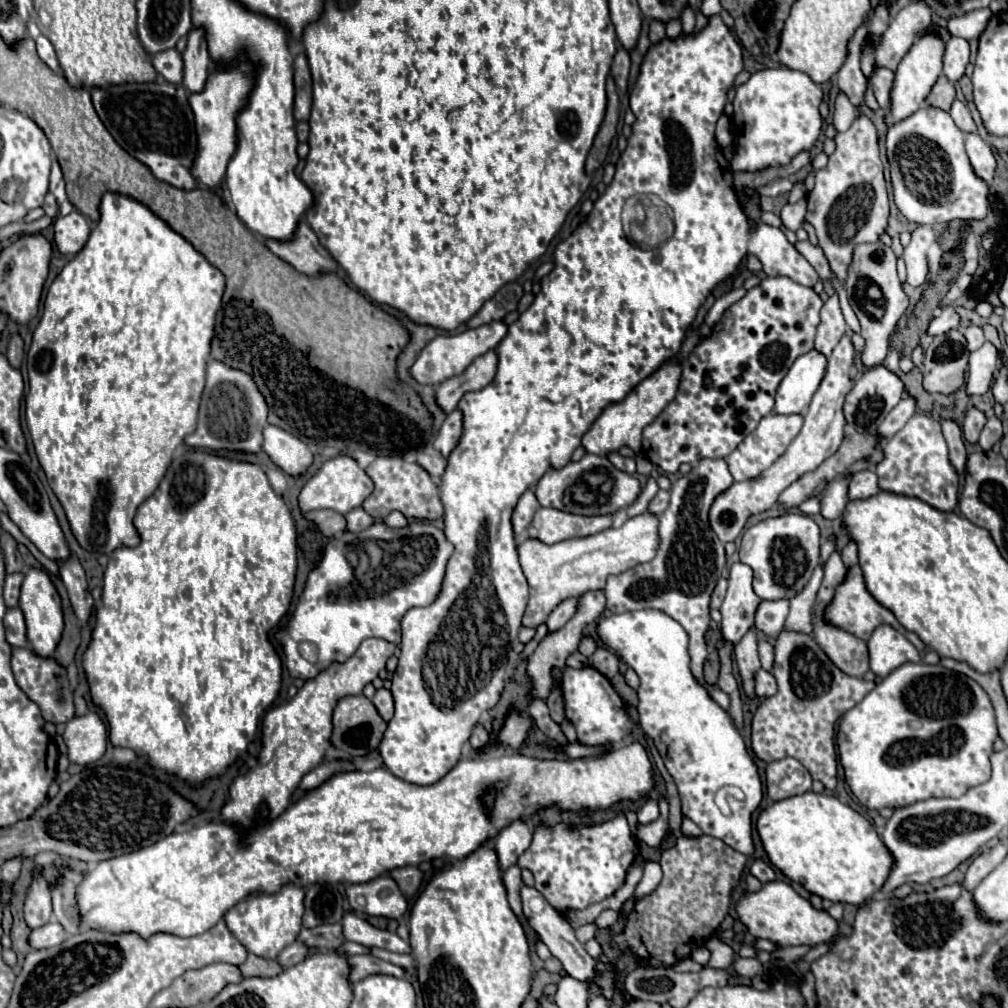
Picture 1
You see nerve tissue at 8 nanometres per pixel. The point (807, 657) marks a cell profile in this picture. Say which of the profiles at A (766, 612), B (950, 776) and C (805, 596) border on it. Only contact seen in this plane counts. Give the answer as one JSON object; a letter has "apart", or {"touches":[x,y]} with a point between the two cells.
{"A":{"touches":[778,636]},"B":{"touches":[852,708]},"C":{"touches":[792,631]}}

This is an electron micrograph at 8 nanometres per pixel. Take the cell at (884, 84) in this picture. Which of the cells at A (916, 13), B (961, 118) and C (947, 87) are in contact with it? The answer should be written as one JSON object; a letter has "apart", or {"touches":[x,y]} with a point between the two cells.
{"A":{"touches":[885,68]},"B":"apart","C":"apart"}

